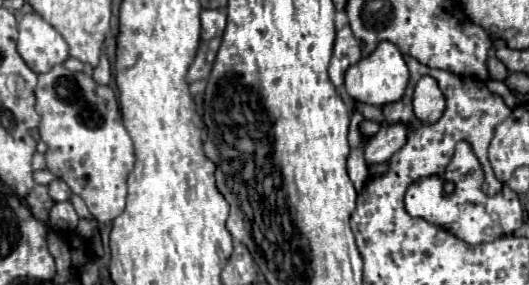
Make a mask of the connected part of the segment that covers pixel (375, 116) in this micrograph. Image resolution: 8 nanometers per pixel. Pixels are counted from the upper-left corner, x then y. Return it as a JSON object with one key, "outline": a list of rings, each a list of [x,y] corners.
{"outline":[[[354,103],[354,111],[360,111],[364,115],[364,119],[368,119],[368,121],[384,123],[382,107],[374,107],[374,105],[366,105],[366,103]]]}

